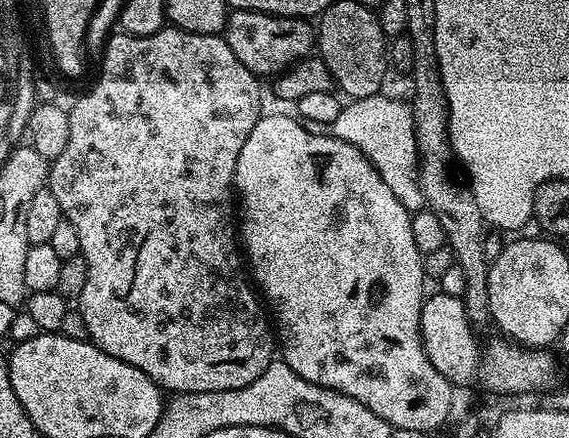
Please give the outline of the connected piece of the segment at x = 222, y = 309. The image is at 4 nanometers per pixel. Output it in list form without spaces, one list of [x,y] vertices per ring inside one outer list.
[[[172,26],[163,27],[155,34],[146,36],[116,35],[105,44],[101,73],[98,74],[93,89],[83,93],[74,102],[73,108],[68,109],[71,135],[67,137],[67,147],[63,154],[52,161],[47,181],[48,188],[59,202],[64,219],[72,222],[78,230],[109,228],[109,244],[102,246],[98,256],[88,257],[87,286],[83,286],[79,297],[81,320],[89,331],[87,336],[92,343],[107,354],[143,370],[143,374],[151,377],[157,387],[166,393],[222,392],[242,388],[255,382],[255,378],[259,378],[259,374],[263,374],[263,370],[267,370],[267,366],[275,358],[275,332],[271,327],[270,317],[267,312],[265,317],[265,312],[261,309],[262,301],[251,287],[250,281],[241,277],[243,260],[239,255],[239,232],[235,227],[233,179],[237,173],[239,150],[243,150],[247,134],[255,130],[255,122],[263,115],[258,77],[247,70],[247,66],[243,66],[239,58],[235,58],[235,50],[231,50],[231,46],[227,46],[220,35],[184,32],[183,29]]]

